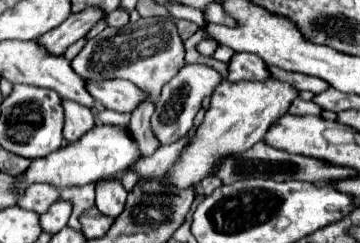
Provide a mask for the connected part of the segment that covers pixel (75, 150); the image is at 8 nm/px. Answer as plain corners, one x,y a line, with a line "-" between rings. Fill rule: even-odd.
96,124
80,140
66,144
64,148
52,152
48,158
32,160
28,170
24,174
20,174
16,188
18,188
18,192
24,192
30,184
36,184
36,182
50,184
54,188
68,188
68,186
100,182
100,180
106,180
108,176
116,176
116,174
124,172
128,168
128,164
138,158
140,158
138,146
130,138
130,132
126,128

